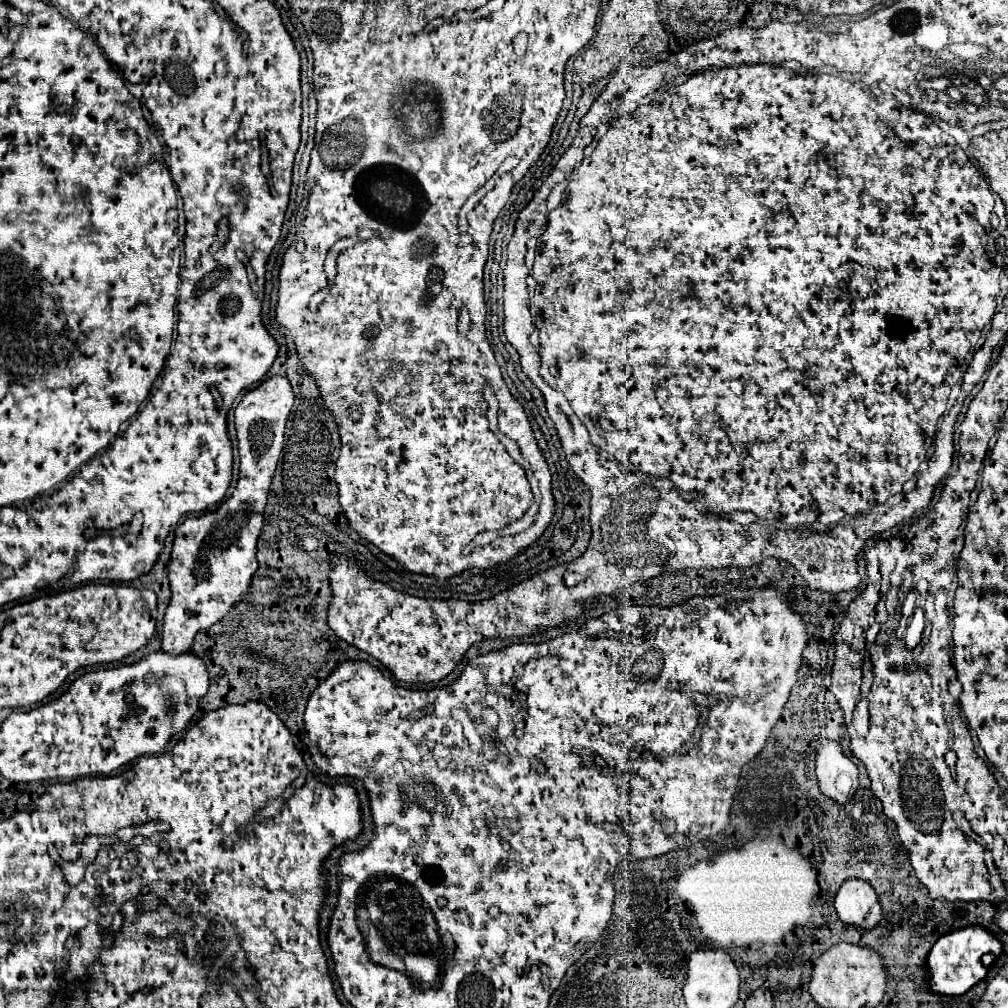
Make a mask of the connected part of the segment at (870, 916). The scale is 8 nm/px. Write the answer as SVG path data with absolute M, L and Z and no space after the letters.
M849 878L843 882L835 896L835 910L845 924L865 930L875 928L883 916L875 888L861 878Z

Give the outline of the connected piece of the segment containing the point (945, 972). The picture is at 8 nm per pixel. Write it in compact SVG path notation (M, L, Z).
M967 926L941 936L927 956L927 966L931 972L929 988L935 994L947 994L947 996L965 994L969 988L973 988L987 976L987 968L981 962L981 956L987 952L993 952L999 958L1003 954L1003 942L983 926Z

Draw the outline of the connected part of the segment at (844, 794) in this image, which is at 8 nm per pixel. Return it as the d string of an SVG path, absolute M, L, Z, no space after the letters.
M835 740L825 742L817 750L817 778L821 792L841 804L847 802L859 786L855 762L845 756L841 744Z

